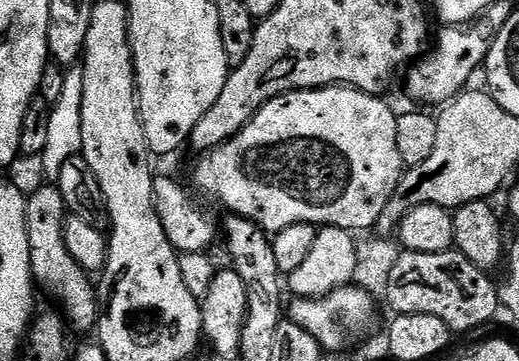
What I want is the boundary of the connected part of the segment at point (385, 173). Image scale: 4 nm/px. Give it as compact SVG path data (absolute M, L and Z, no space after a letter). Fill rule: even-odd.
M327 87L325 89L299 89L297 93L285 93L267 103L260 112L239 131L231 141L226 141L217 149L209 150L208 155L202 155L198 166L194 169L193 188L219 201L227 210L227 214L255 221L261 229L273 235L284 227L292 227L292 223L312 223L319 227L331 225L341 229L359 231L358 229L373 230L380 219L380 211L392 199L396 187L402 182L404 166L400 159L400 150L396 148L396 123L398 118L395 110L385 105L381 96L364 93L361 89L349 87Z

